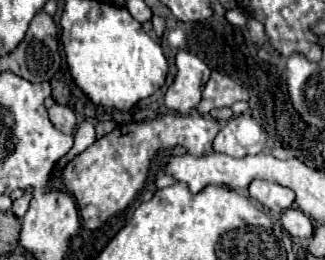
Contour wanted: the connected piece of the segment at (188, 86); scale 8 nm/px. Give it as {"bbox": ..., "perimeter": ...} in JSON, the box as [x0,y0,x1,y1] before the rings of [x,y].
{"bbox":[164,51,211,113],"perimeter":[[[188,51],[176,53],[176,79],[166,89],[164,105],[176,113],[190,113],[200,97],[211,75],[211,69],[196,55]]]}

